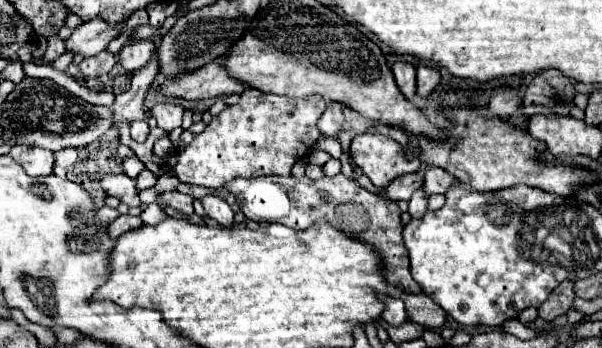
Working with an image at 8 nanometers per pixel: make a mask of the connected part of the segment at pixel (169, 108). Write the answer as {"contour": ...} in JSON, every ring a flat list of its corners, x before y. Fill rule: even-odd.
{"contour":[[173,100,161,102,161,104,157,104,157,106,151,110,151,116,157,120,157,126,159,126,163,132,171,134,171,132,173,132,175,128,179,128,181,122,183,122,183,108,181,108,179,104,175,104]]}

